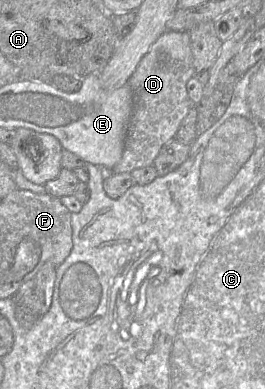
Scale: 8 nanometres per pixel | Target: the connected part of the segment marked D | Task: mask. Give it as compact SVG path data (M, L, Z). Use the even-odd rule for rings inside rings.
M165 31L140 60L127 85L133 92L133 109L124 149L114 173L131 173L154 163L161 148L175 138L178 128L194 106L186 84L195 75L190 35L186 31Z

